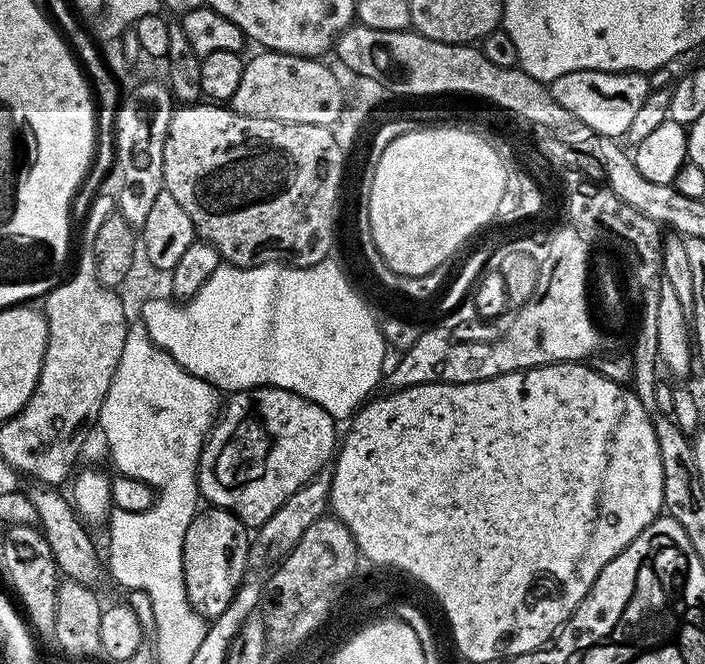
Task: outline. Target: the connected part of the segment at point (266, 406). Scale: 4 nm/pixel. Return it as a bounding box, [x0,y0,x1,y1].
[196,386,338,526]

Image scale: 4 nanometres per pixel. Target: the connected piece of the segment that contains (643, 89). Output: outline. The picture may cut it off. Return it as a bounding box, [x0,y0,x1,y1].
[550,70,648,138]

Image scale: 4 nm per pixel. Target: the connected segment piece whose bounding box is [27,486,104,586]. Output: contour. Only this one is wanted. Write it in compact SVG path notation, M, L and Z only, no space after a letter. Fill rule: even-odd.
M34 486L36 488L29 489L27 495L31 500L38 516L38 526L45 536L48 546L50 546L51 554L53 554L53 559L56 562L56 566L59 570L59 573L65 578L77 583L84 585L95 585L95 581L99 578L100 572L101 576L103 573L102 558L98 556L96 546L88 534L88 529L85 526L85 523L79 518L73 503L64 495L64 497L58 493L57 489L48 487L48 486Z

